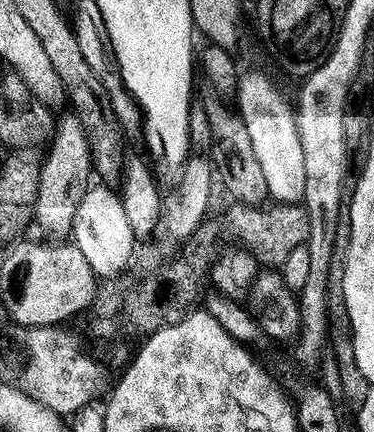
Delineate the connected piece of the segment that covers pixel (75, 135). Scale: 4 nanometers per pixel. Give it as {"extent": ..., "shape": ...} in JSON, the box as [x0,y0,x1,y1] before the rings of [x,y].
{"extent":[34,113,93,236],"shape":[[[76,113],[59,116],[50,140],[52,148],[43,156],[40,164],[40,188],[34,204],[34,212],[44,222],[52,235],[67,236],[72,230],[72,219],[80,199],[89,186],[88,174],[93,174],[91,146],[88,144],[87,129]]]}

